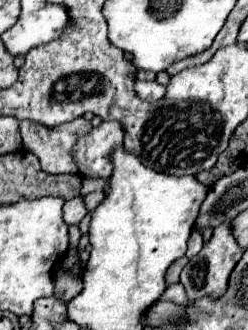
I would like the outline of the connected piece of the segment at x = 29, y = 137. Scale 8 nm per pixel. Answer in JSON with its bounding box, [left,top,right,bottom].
[21,117,93,173]

